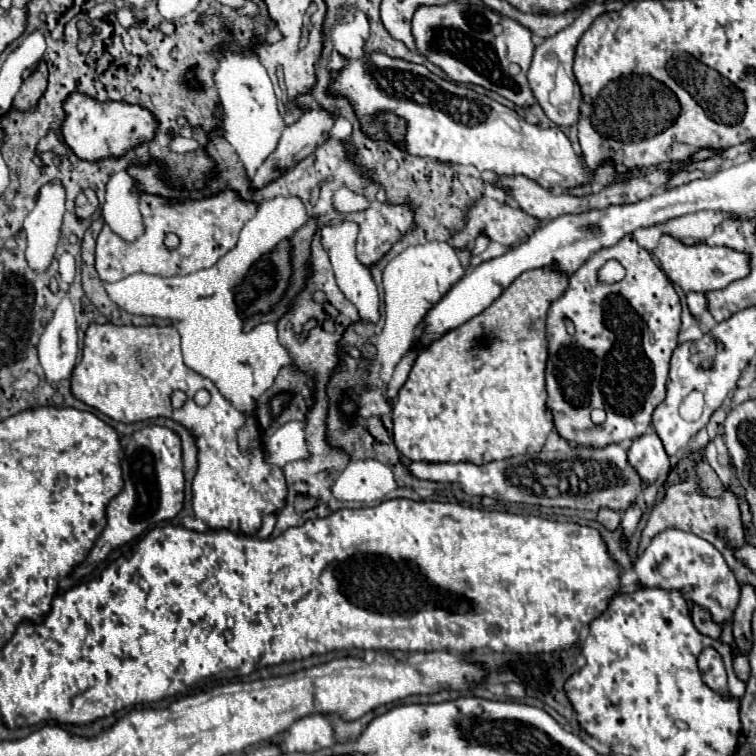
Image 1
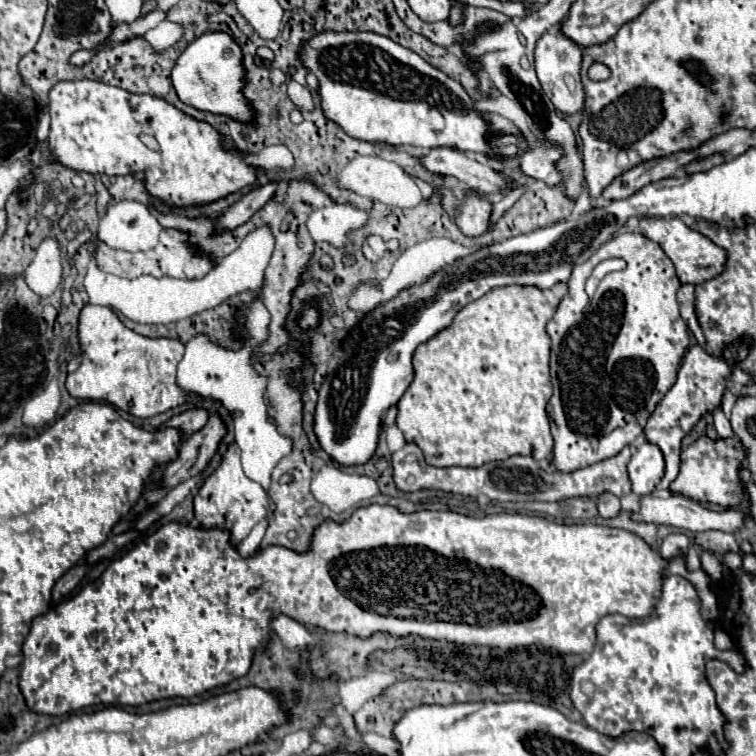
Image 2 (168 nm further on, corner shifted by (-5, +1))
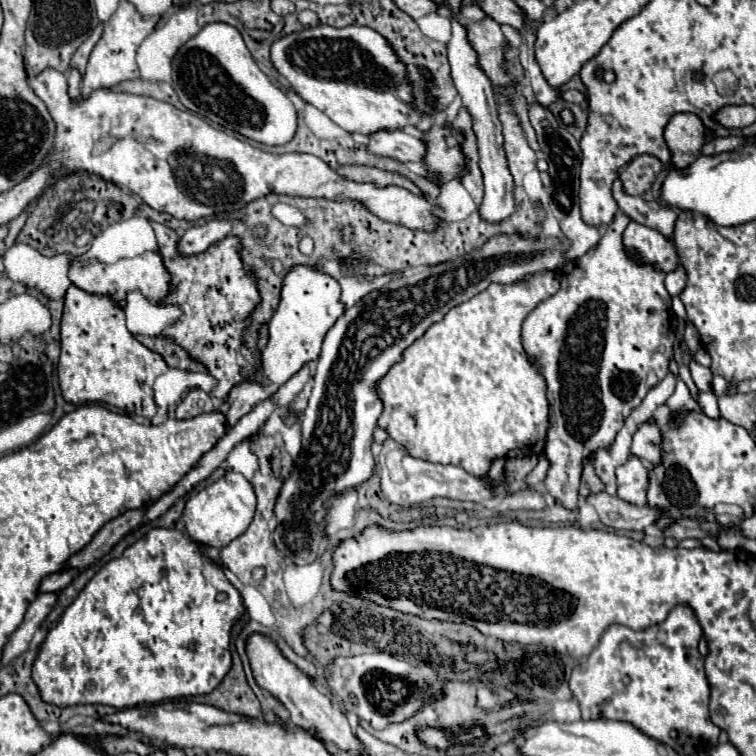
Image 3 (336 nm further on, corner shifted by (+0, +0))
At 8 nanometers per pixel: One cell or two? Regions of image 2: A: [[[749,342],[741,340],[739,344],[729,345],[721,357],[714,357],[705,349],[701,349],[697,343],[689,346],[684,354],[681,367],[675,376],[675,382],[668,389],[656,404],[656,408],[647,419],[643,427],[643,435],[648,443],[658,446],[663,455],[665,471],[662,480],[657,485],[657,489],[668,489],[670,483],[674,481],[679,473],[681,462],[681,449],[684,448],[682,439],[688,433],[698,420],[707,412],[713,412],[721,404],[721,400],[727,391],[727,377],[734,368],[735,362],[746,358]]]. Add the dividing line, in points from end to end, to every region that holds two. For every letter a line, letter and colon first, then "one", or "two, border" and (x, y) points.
A: one

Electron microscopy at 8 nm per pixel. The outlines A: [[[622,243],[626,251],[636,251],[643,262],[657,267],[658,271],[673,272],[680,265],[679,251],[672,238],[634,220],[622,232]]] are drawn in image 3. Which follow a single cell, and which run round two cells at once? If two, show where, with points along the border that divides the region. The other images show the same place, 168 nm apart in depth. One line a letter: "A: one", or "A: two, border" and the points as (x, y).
A: one

